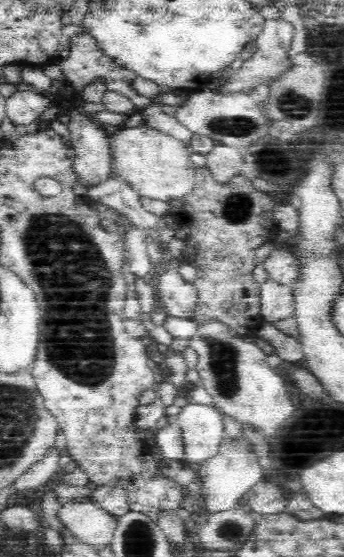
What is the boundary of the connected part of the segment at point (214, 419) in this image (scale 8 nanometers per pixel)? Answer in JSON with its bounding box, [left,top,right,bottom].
[175,401,225,464]

